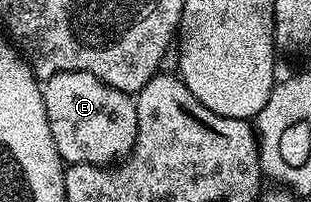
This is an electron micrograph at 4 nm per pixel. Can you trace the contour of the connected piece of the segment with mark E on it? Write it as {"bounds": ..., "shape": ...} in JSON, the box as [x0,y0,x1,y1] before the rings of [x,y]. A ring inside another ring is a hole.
{"bounds":[43,71,136,165],"shape":[[[59,71],[43,80],[44,104],[46,117],[50,121],[50,137],[54,137],[54,145],[65,164],[95,163],[97,165],[112,165],[123,160],[132,152],[136,140],[136,101],[127,91],[114,89],[104,83],[94,73],[85,71]]]}

